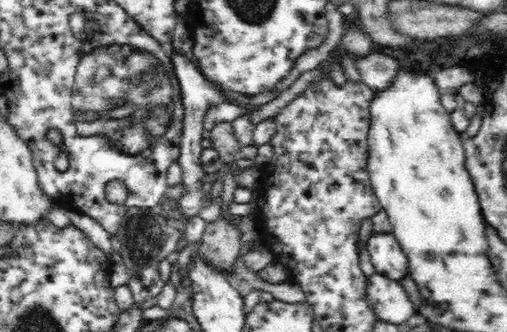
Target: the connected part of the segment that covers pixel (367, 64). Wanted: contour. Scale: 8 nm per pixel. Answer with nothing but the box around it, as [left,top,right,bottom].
[354,53,400,93]

